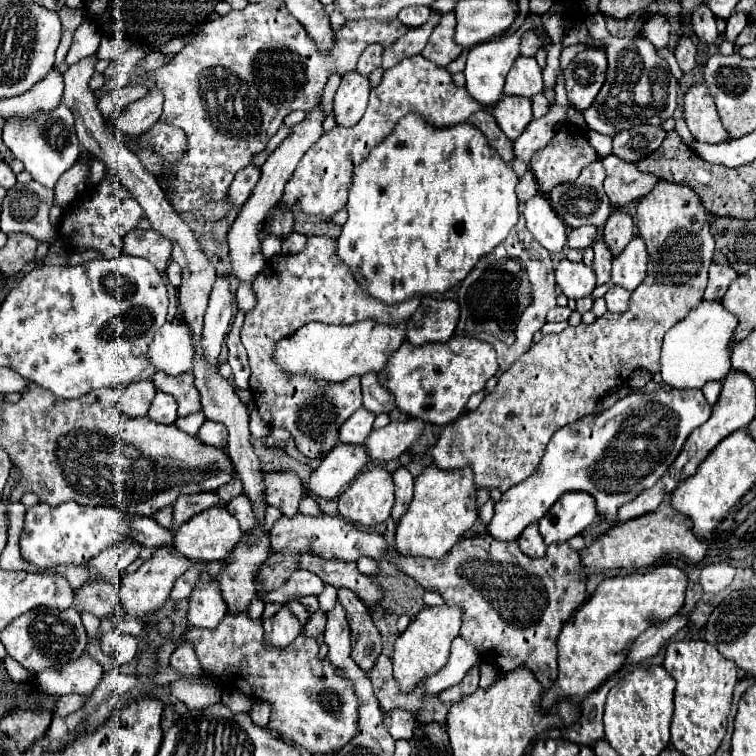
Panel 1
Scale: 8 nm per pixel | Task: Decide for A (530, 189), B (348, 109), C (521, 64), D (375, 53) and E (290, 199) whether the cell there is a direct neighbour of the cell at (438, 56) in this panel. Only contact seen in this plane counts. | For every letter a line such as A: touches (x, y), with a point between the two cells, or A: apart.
A: apart
B: apart
C: apart
D: apart
E: touches (432, 61)

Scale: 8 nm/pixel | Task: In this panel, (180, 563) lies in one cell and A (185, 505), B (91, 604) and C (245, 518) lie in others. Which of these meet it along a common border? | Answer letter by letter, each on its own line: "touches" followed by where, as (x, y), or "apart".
A: apart
B: touches (120, 597)
C: apart

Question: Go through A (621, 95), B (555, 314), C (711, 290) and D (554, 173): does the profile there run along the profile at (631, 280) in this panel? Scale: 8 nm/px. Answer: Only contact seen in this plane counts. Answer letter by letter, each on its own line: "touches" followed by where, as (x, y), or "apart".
A: apart
B: apart
C: apart
D: apart

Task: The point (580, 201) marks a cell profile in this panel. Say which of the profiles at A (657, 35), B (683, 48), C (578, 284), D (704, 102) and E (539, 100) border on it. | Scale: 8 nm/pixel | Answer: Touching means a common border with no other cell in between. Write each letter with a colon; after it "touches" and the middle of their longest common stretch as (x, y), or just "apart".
A: apart
B: apart
C: apart
D: apart
E: apart

